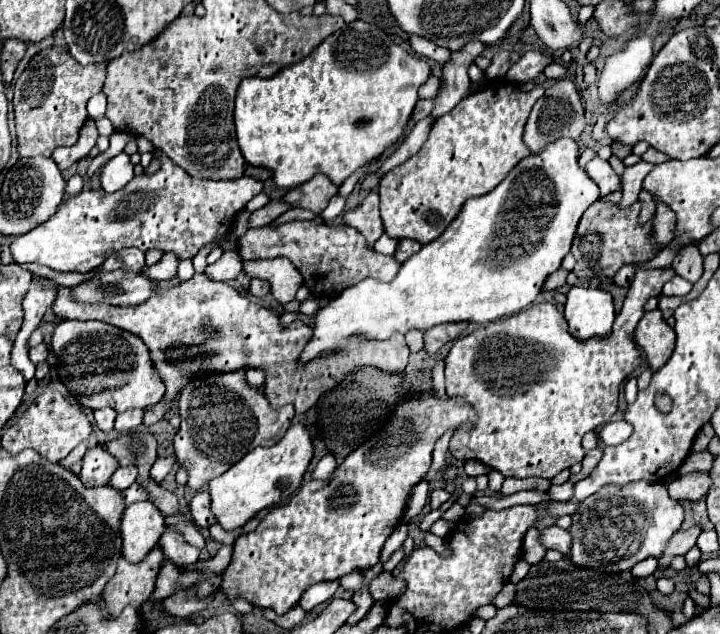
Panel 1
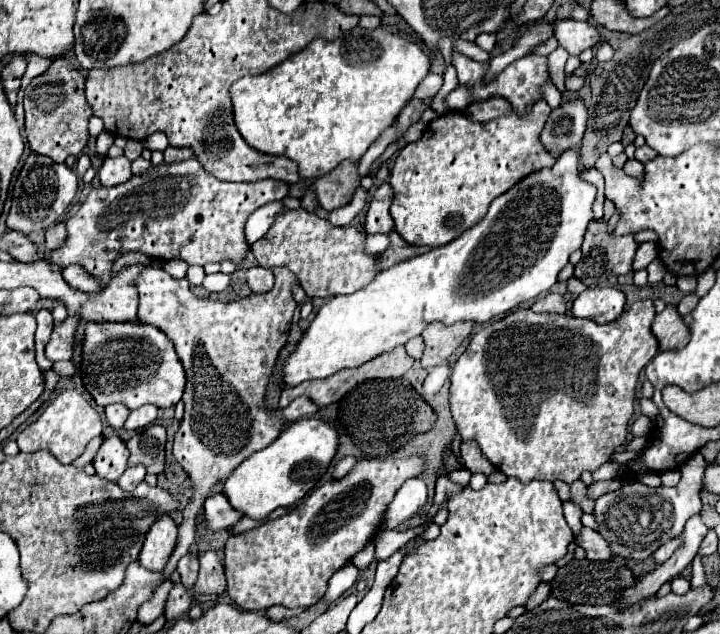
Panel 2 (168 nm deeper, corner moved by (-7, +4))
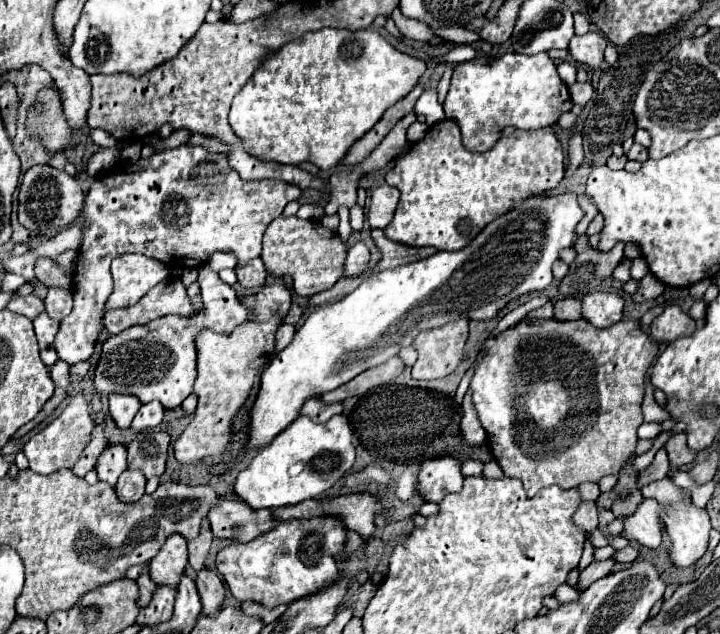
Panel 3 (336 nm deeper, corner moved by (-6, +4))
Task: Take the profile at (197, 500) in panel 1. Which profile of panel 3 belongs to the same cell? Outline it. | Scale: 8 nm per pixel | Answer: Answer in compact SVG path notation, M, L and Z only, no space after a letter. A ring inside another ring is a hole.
M228 495L218 497L218 505L210 509L208 521L214 537L250 541L258 533L272 529L276 523L272 521L270 509L250 509L242 501L234 501Z

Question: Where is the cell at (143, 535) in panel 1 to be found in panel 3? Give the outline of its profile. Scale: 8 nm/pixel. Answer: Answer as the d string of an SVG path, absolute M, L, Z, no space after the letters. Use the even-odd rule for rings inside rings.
M178 533L166 537L162 543L162 549L154 559L150 559L148 569L150 577L158 585L178 585L180 575L184 573L184 567L188 563L188 549L186 539Z

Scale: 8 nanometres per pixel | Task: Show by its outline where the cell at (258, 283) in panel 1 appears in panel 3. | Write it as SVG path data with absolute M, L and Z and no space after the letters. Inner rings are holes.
M252 259L248 265L236 267L234 271L236 271L236 275L238 275L238 283L240 283L244 289L258 291L258 289L264 287L264 283L266 283L266 269L264 269L264 265L262 265L262 259Z

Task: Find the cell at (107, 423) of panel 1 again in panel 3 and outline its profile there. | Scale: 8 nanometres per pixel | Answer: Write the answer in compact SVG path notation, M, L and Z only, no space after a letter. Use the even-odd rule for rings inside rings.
M112 395L110 397L110 415L120 429L126 429L126 427L130 427L130 423L132 423L136 411L140 409L140 405L142 403L136 397Z

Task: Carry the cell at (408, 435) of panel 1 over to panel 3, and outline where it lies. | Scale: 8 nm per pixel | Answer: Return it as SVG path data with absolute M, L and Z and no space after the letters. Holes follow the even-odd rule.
M338 515L278 521L274 529L256 539L248 543L232 541L218 551L216 569L238 601L256 601L268 609L282 603L290 605L292 601L314 595L338 579L340 571L334 557L344 549L346 535L348 527Z

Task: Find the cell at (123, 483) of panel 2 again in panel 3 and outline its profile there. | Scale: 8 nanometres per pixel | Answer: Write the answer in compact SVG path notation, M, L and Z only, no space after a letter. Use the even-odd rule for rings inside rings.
M126 469L116 483L116 493L120 501L134 503L144 495L144 487L146 487L146 477L142 477L142 473L138 473L136 469Z

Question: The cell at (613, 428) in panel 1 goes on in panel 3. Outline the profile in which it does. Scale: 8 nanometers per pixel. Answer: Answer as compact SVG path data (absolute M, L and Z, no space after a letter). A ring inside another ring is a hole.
M642 423L638 427L638 437L640 439L654 439L654 437L658 437L660 431L662 431L660 423Z

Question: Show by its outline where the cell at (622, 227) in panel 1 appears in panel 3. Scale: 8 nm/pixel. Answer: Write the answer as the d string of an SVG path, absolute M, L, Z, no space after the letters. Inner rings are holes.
M580 235L574 243L578 257L570 265L568 275L558 285L558 293L564 297L570 295L586 295L594 291L604 279L608 279L614 271L614 267L624 257L624 243L616 243L610 251L602 253L598 249L592 249L588 243L588 235Z

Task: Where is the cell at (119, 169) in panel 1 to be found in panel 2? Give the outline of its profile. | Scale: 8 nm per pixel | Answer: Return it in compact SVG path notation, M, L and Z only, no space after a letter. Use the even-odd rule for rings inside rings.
M105 157L103 165L99 167L99 181L105 187L115 187L119 183L125 183L127 179L131 179L131 161L127 157Z

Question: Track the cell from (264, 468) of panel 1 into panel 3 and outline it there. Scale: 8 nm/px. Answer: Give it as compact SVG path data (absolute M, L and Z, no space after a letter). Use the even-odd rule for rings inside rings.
M336 415L326 423L298 417L238 473L234 493L252 509L276 509L302 503L318 497L350 471L356 455L354 449L352 429L344 415Z

